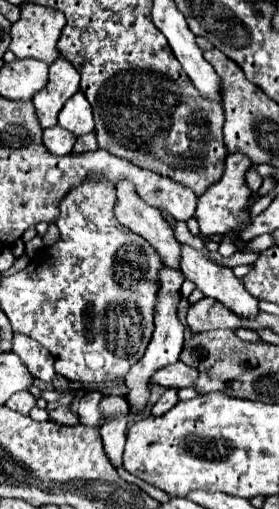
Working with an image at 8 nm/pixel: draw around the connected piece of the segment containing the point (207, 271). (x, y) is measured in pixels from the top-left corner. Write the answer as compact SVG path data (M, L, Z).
M181 244L181 272L185 274L185 278L189 278L205 296L219 300L221 304L225 304L231 312L245 316L245 318L253 318L257 314L257 298L253 298L245 286L241 284L241 278L237 278L233 274L231 268L215 264L207 254L195 250L189 244Z

